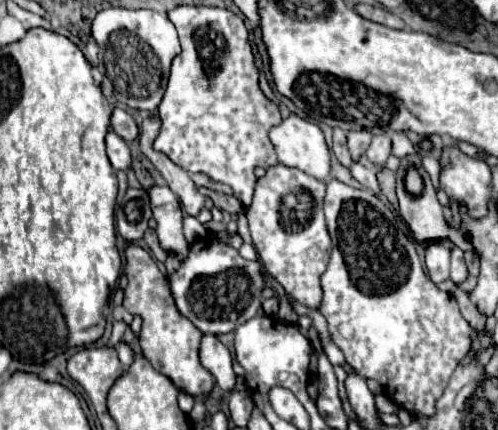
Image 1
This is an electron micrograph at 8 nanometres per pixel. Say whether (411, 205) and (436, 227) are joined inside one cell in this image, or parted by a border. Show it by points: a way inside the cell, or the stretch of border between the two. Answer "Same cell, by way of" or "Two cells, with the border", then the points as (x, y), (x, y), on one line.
Same cell, by way of (424, 215)

